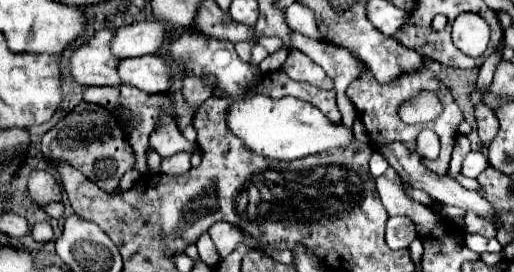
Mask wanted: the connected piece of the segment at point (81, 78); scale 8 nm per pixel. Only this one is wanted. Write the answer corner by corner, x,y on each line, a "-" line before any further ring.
110,29
98,31
92,39
72,49
70,55
70,77
80,85
116,85
122,83
116,75
116,55
108,51
112,39

